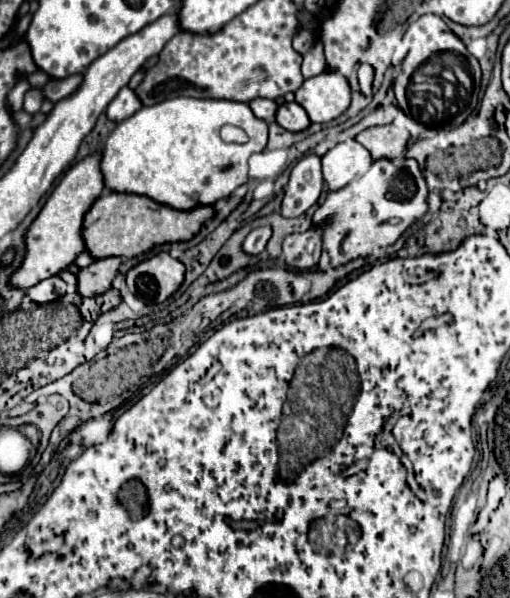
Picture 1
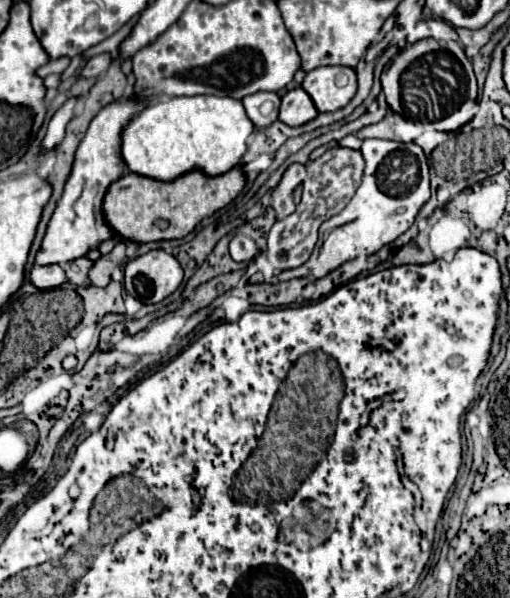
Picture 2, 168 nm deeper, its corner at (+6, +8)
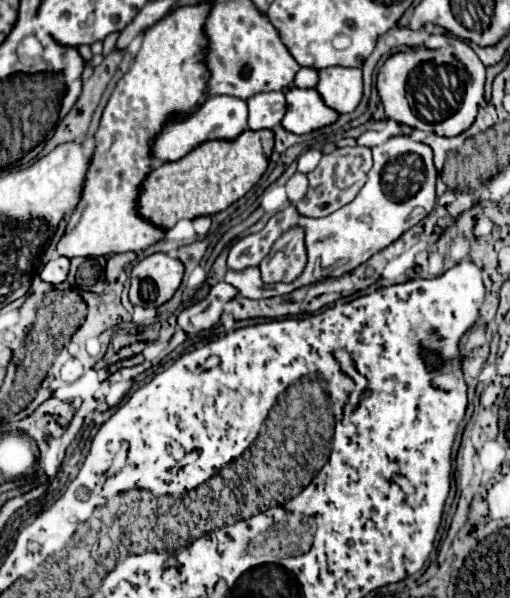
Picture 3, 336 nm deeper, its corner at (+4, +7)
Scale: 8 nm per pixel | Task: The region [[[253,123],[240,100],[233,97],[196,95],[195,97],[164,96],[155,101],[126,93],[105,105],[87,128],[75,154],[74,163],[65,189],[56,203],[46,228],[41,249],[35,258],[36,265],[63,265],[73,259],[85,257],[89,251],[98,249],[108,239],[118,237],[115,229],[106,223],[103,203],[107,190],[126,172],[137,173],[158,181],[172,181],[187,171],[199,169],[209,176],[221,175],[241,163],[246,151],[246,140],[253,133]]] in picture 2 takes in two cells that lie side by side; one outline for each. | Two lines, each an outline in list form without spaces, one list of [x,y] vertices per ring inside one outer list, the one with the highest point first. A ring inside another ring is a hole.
[[[126,93],[105,105],[87,128],[75,154],[74,163],[65,189],[56,203],[53,215],[46,228],[41,249],[35,258],[36,265],[63,265],[73,259],[85,257],[89,251],[98,249],[108,239],[118,237],[115,229],[106,223],[103,203],[107,190],[115,181],[123,177],[128,168],[121,156],[123,129],[148,106],[148,98]]]
[[[164,96],[151,101],[123,129],[121,156],[128,172],[158,181],[172,181],[194,169],[209,176],[221,175],[241,163],[246,140],[253,131],[241,101],[233,97]]]

